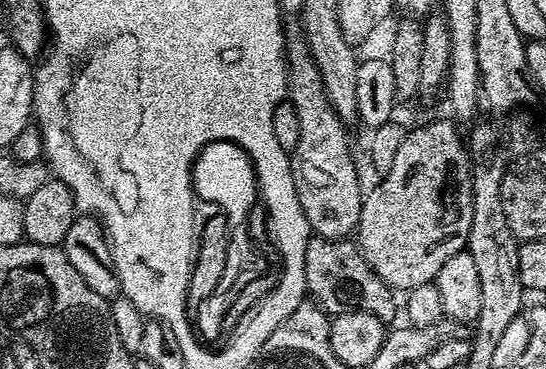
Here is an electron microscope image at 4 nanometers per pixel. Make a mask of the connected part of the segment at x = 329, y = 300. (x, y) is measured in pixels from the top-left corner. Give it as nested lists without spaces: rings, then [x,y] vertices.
[[[314,235],[307,242],[307,258],[303,271],[305,273],[305,287],[312,303],[318,304],[330,317],[338,316],[344,312],[366,312],[367,314],[375,314],[375,318],[379,318],[389,326],[394,323],[392,320],[399,316],[399,300],[393,297],[396,296],[394,289],[382,282],[375,274],[375,270],[371,270],[371,266],[365,261],[365,255],[352,239],[328,240],[322,236]]]

